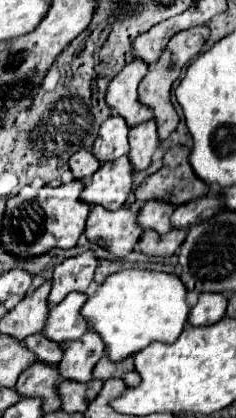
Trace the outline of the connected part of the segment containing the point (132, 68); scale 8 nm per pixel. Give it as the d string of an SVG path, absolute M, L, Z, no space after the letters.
M141 58L129 62L109 84L107 88L107 100L109 106L115 110L115 114L123 116L129 126L141 124L153 116L153 110L139 102L137 86L141 78L147 72L147 62L143 64Z

